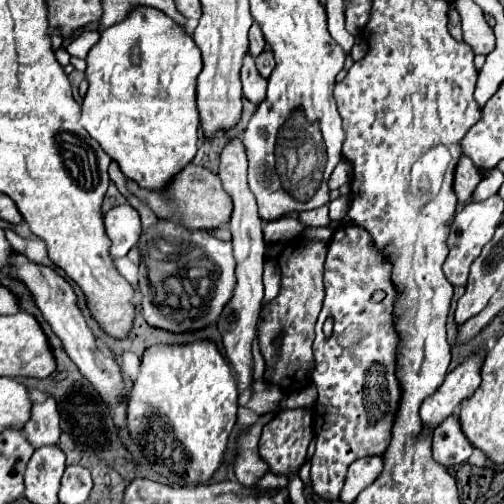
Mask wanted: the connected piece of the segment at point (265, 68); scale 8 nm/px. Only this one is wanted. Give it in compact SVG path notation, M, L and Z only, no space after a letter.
M268 49L262 51L256 57L256 67L258 67L258 73L262 77L268 77L272 73L272 69L274 69L274 55L272 55L272 51L268 51Z

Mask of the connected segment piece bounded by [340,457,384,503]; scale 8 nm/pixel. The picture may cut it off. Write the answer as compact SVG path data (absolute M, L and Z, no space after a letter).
M362 457L362 459L354 461L348 467L348 475L346 475L344 489L340 493L340 501L354 503L356 497L360 495L360 491L364 491L364 487L368 487L376 481L376 475L380 475L382 467L384 467L382 457Z

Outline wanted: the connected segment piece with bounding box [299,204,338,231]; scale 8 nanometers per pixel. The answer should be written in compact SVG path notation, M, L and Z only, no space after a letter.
M329 204L324 205L320 208L301 212L299 214L299 219L302 223L304 223L307 226L311 227L327 227L334 231L336 229L337 225L335 222L332 222L329 218Z

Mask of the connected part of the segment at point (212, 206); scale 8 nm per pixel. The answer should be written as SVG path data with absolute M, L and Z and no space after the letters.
M186 165L180 173L174 175L174 179L160 191L144 191L138 183L132 183L132 179L126 179L128 191L138 197L142 203L146 203L160 219L168 219L172 223L180 223L188 229L216 229L228 223L232 213L232 199L222 189L220 177L208 171L206 167L198 165Z

